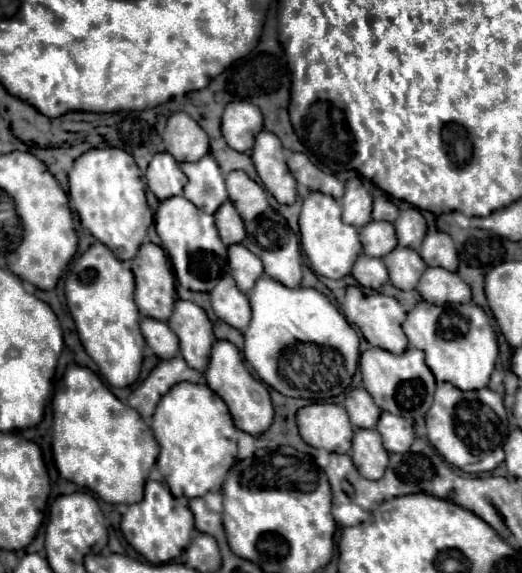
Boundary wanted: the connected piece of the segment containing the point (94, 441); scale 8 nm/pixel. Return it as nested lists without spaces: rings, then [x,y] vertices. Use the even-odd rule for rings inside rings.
[[[73,365],[55,385],[53,399],[53,457],[63,479],[75,485],[87,487],[107,503],[137,503],[143,499],[143,485],[149,477],[151,467],[157,461],[159,445],[155,443],[153,431],[143,423],[135,409],[123,405],[103,381],[87,367]]]

